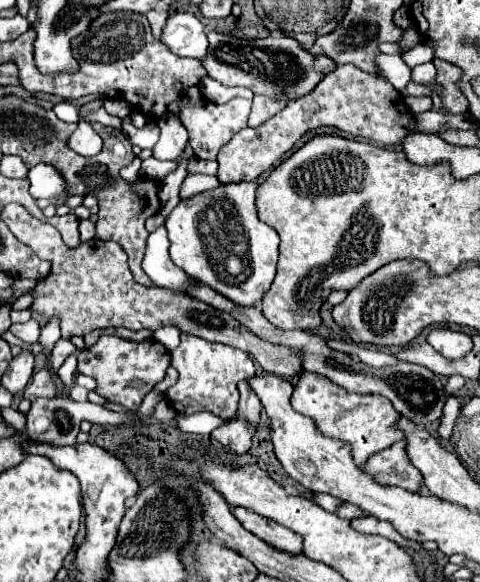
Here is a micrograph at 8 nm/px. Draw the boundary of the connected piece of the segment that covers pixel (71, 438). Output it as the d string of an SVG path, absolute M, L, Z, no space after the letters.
M49 369L55 385L57 385L57 395L53 399L37 399L31 403L31 409L27 411L27 435L33 439L33 441L47 441L47 443L53 443L53 445L75 445L75 437L79 433L79 423L81 421L88 421L92 424L106 424L106 425L120 425L127 424L134 421L145 421L153 415L157 403L159 403L159 391L153 389L147 393L147 397L143 399L143 403L139 405L137 411L133 413L117 413L117 411L111 411L111 409L105 409L101 405L93 405L89 401L85 403L77 403L73 401L71 397L67 397L65 393L61 393L63 389L63 381L59 379L57 371L55 369Z

